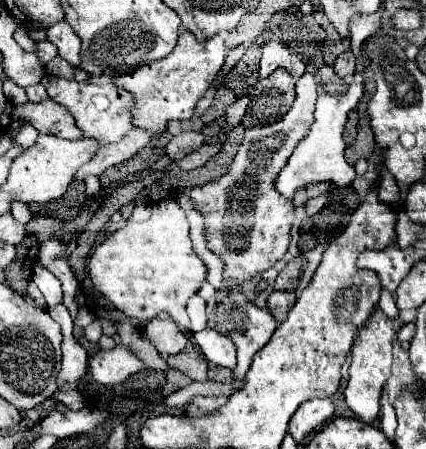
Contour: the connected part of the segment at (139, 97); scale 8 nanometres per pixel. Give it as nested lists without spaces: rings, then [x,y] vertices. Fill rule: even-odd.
[[[181,32],[177,46],[169,56],[157,62],[149,62],[131,74],[117,78],[115,82],[133,94],[133,124],[163,132],[169,120],[189,120],[197,100],[207,92],[215,76],[219,74],[227,56],[227,48],[219,36],[199,42],[191,32]]]

